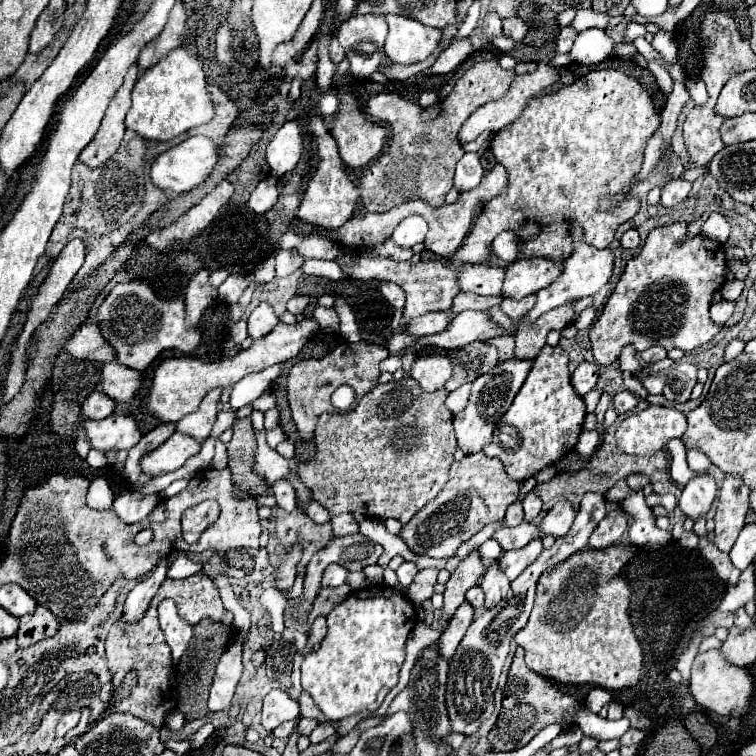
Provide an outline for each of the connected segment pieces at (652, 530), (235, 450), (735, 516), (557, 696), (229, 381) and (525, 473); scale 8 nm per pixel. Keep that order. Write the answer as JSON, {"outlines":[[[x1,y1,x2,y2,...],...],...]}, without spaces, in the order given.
{"outlines":[[[642,490,632,492,630,498,622,502,622,510,626,510,628,516,632,516,632,526,628,530,630,544,646,550,658,550,672,540,672,534,668,530,660,530,654,524,652,508,646,504]],[[238,418,232,426,232,440,228,442,228,468,232,470,234,482,240,490,250,496,270,494,270,488,252,472,254,452,256,452,256,434,250,418]],[[726,476,722,490,720,490,720,498,718,498,718,508,714,514,714,534,716,540,714,544,722,550,722,552,730,552,730,548,734,546,740,530,744,528,744,520,746,520,746,512,750,510,750,488,736,476]],[[518,648,514,654,514,662,510,668,510,676,508,676,508,684,504,688,504,700,502,700,502,712,498,716,496,726,492,728,492,732,488,734,488,742,492,746,494,752,510,752,510,750,518,750,522,746,526,746,538,730,542,730,548,724,564,724,564,728,568,726,566,722,566,712,574,710,578,706,578,700,562,694,558,688,554,688,548,678,530,672,528,666,524,664,524,650]],[[306,318,306,320,302,320,294,326,288,326,288,324,280,322,270,334,256,340,248,350,240,350,234,358,228,358,228,360,220,360,220,362,202,362,198,358,170,358,170,360,164,360,156,368,156,374,152,378,152,386,148,390,148,396,144,396,140,400,134,398,132,402,136,406,140,406,146,414,150,414,150,416,154,416,162,422,178,422,186,414,198,410,206,392,210,392,214,388,234,386,246,374,266,370,268,366,274,366,278,362,286,362,286,360,294,358,302,350,304,342,312,334,316,334,318,330,320,330,320,326,314,318,312,320]],[[544,346,532,360,530,374,518,390,510,410,500,418,492,444,482,452,490,458,502,460,504,470,514,482,524,482,574,450,582,432,584,416,586,404,572,388,566,350,562,346]]]}

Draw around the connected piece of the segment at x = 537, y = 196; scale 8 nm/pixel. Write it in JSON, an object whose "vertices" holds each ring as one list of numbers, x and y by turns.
{"vertices":[[594,70,570,86,564,86,552,94,536,96,534,100,530,100,522,116,510,126,502,128,492,140,492,154,496,162,506,168,510,184,498,198,488,204,488,208,482,210,464,244,448,260,476,264,488,258,488,250,492,250,492,240,502,230,514,230,514,234,520,238,518,248,520,252,524,252,524,258,544,256,552,260,564,260,572,252,570,222,578,222,582,226,586,242,594,244,596,248,610,246,618,226,630,220,638,212,640,204,638,198,626,198,618,202,618,206,610,212,598,212,596,204,600,198,616,194,632,182,634,174,638,174,642,166,644,148,658,124,660,116,654,110,648,92,640,86,638,80,618,70]]}

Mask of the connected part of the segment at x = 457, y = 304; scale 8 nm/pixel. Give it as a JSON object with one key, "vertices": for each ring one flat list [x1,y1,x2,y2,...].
{"vertices":[[460,292,454,298,452,312,458,314,462,310,486,310,486,308,498,306,500,302,502,302,502,296,478,296,478,294,470,294,470,292]]}

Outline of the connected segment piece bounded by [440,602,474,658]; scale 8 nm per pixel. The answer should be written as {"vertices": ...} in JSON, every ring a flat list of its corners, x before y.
{"vertices":[[464,602,456,610,454,618,450,620,448,628,444,630,444,634,440,638,440,654,442,656,450,658,456,652,456,648,458,648,458,644,460,644,462,636,466,634,466,630,468,630,468,626,470,626,472,620,474,620,474,608,468,602]]}

